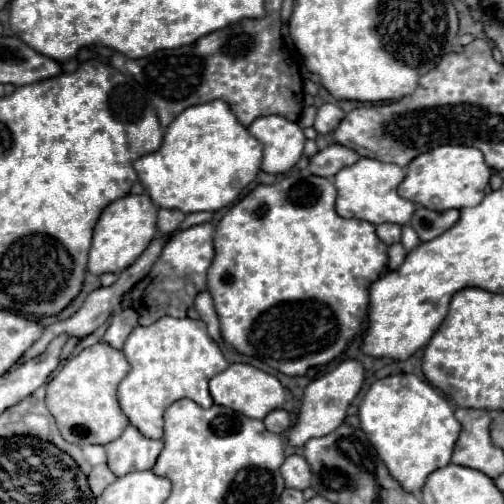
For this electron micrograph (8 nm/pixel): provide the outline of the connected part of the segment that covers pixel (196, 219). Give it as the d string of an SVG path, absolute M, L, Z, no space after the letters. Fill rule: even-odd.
M199 212L189 214L186 216L185 220L181 223L181 225L175 230L175 233L171 233L171 235L177 235L179 232L188 229L193 225L209 222L212 220L212 218L213 213L210 212Z

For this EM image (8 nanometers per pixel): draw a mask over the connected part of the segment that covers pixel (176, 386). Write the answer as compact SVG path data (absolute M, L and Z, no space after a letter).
M161 317L147 327L135 327L123 345L123 353L131 365L131 371L119 385L119 405L131 425L135 425L145 437L163 437L163 411L177 399L193 399L201 407L211 407L209 379L225 371L227 361L209 337L201 319L175 319Z

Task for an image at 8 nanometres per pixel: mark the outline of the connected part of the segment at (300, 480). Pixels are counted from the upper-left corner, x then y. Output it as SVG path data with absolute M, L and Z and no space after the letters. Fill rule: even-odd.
M289 455L281 465L281 475L285 479L285 487L307 489L311 485L311 469L303 455Z

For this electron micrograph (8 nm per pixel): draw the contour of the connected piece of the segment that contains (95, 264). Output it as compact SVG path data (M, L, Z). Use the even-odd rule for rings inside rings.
M147 193L125 195L109 203L109 207L105 207L103 213L99 215L99 221L93 229L87 271L93 275L103 275L103 273L121 273L125 267L129 267L145 251L145 247L149 247L151 239L155 237L157 211L159 207L151 201Z

